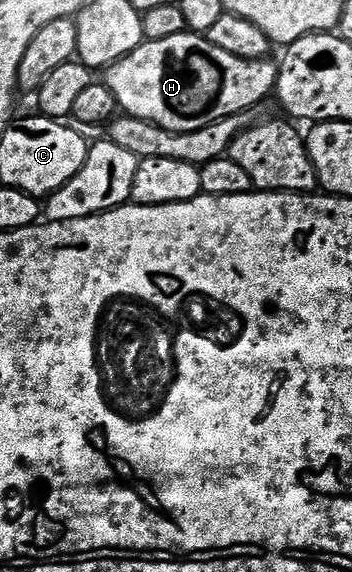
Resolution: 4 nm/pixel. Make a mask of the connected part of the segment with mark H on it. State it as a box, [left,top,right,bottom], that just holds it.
[103,32,279,132]

